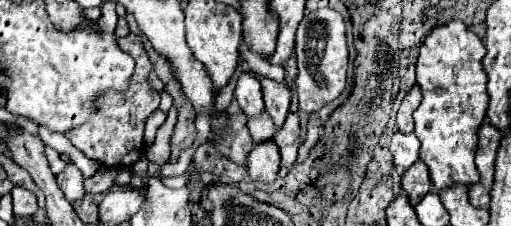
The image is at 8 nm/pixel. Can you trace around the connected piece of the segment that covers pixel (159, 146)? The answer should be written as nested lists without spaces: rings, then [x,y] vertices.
[[[173,107],[167,115],[167,121],[157,129],[157,137],[153,145],[147,149],[146,157],[151,162],[163,165],[169,161],[169,137],[173,133],[173,125],[177,121],[177,109]]]

